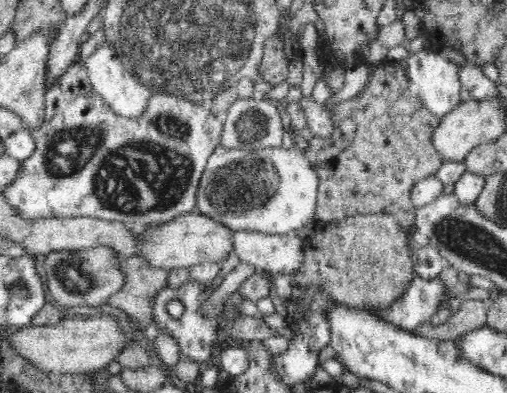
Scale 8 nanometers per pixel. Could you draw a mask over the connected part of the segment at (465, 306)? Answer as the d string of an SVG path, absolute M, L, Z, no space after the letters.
M461 301L459 310L446 323L437 327L425 323L414 333L429 339L455 339L486 326L487 319L488 302Z

